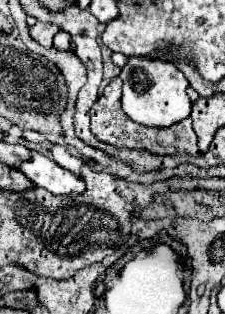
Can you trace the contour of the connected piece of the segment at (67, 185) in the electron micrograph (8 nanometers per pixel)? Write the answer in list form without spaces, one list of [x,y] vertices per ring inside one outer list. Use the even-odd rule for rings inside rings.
[[[31,151],[31,159],[21,161],[17,167],[25,173],[35,185],[51,191],[53,195],[69,195],[69,193],[83,193],[85,183],[81,177],[73,175],[71,171],[57,165],[45,153]]]

